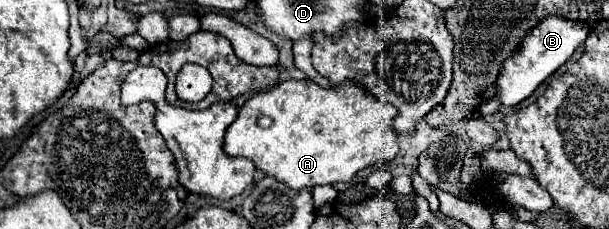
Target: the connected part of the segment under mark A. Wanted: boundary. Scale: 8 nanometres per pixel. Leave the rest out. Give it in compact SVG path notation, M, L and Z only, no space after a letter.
M289 79L269 91L253 95L239 107L237 119L225 131L223 151L229 157L245 157L253 161L261 173L275 177L295 191L317 185L335 185L349 181L357 171L369 165L391 161L397 155L397 135L391 131L395 115L395 107L371 99L371 95L367 95L361 87L355 87L355 83L323 89L307 79Z

